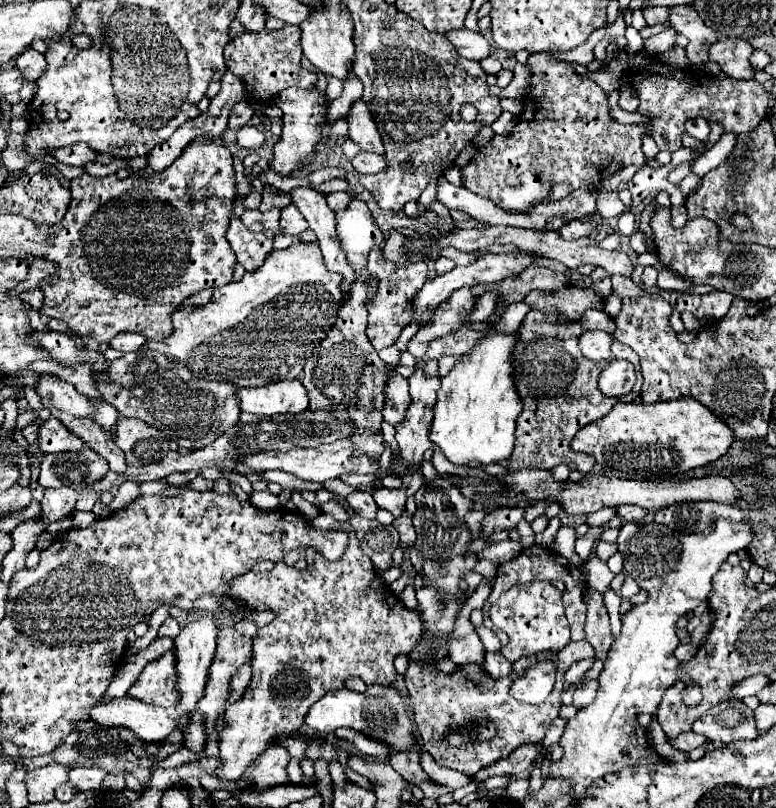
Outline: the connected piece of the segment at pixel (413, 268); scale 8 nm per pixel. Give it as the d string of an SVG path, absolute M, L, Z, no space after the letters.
M381 248L377 250L371 250L369 252L369 258L367 258L367 270L371 272L371 278L377 282L377 292L375 296L371 296L367 300L367 312L369 312L369 324L367 324L367 338L369 342L373 344L373 348L379 352L387 346L393 346L393 342L399 338L401 330L413 322L413 298L415 294L419 292L419 288L425 284L425 276L427 276L427 264L425 262L415 262L415 264L409 264L409 266L397 266L395 262L389 262L383 254L381 254Z

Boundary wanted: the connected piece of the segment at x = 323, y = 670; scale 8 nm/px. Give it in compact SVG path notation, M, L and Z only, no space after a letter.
M341 524L349 532L349 546L341 560L329 562L321 556L315 558L305 570L295 570L285 562L277 562L269 572L249 572L233 580L231 594L241 596L249 606L267 606L277 618L261 628L253 638L253 678L245 696L225 710L225 728L219 734L219 758L221 766L215 776L221 780L239 780L247 766L267 750L275 740L283 736L299 734L305 724L309 706L323 698L329 690L341 690L343 680L359 676L365 684L393 684L397 678L393 658L401 652L411 652L423 636L421 618L417 612L407 610L387 584L377 576L373 562L363 554L355 532Z

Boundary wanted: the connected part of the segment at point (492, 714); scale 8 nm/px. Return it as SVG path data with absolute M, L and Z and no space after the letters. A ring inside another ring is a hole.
M587 640L569 642L565 646L565 650L553 654L551 660L559 662L557 682L555 682L555 688L553 688L549 700L545 704L539 704L539 706L531 706L531 704L515 700L509 694L507 678L489 678L489 674L485 674L485 670L481 666L465 664L465 666L457 666L453 672L447 674L447 672L441 672L437 668L431 668L429 664L411 662L405 670L405 686L407 686L409 696L411 696L413 718L415 718L415 724L417 724L417 730L421 734L421 742L423 742L425 750L433 756L433 760L439 766L457 770L465 776L475 776L481 768L485 768L485 766L489 766L501 758L507 758L515 748L543 740L549 724L559 716L563 674L565 674L567 666L571 666L577 660L593 658L593 656L595 656L595 650ZM487 720L497 730L493 740L467 742L459 748L455 748L447 742L447 738L453 732L467 736L467 732L471 728L477 728Z

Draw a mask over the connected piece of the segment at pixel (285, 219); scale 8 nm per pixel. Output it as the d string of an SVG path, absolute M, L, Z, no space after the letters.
M289 204L289 206L285 206L285 208L281 210L281 220L279 220L279 224L281 224L281 228L283 228L285 234L295 234L295 236L299 236L303 230L307 230L307 222L305 222L303 214L301 214L293 204Z

